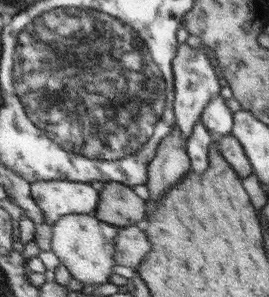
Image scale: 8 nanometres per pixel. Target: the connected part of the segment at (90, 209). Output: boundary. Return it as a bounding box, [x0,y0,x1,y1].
[32,180,101,226]

